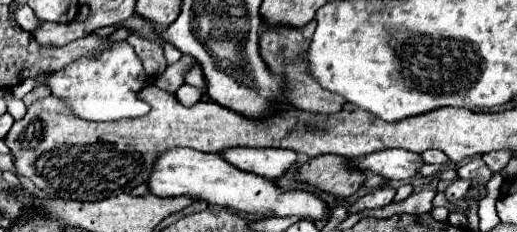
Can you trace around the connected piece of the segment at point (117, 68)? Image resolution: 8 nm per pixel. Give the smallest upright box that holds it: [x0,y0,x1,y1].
[43,40,155,120]

